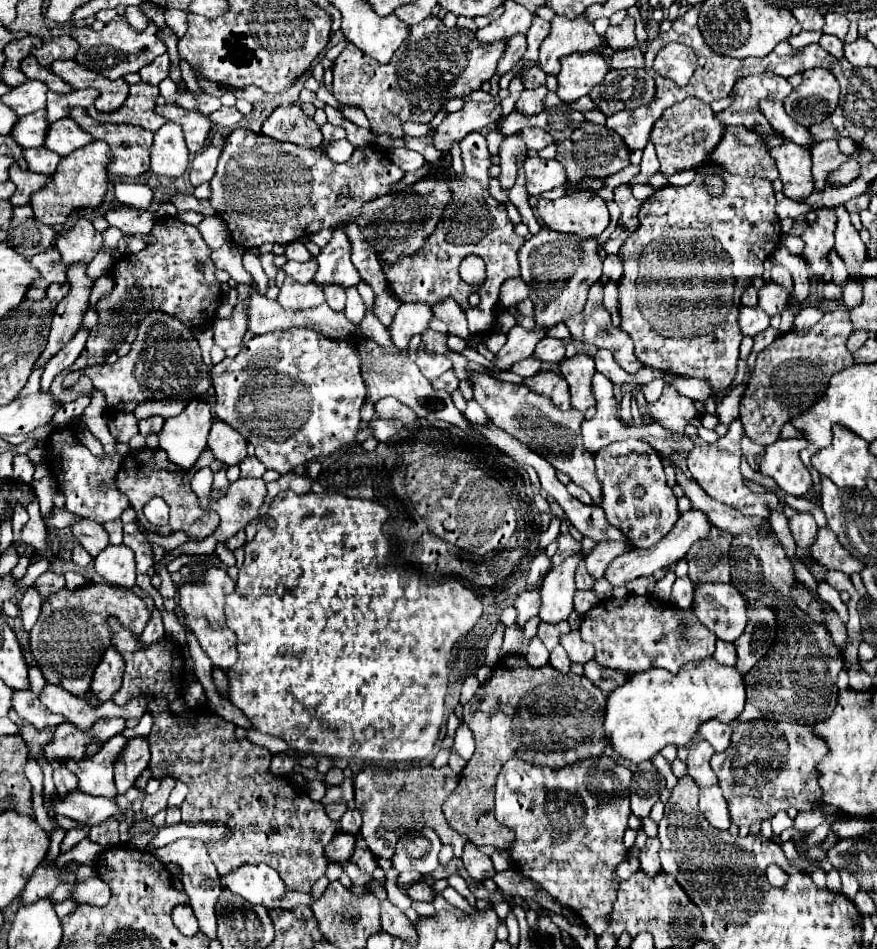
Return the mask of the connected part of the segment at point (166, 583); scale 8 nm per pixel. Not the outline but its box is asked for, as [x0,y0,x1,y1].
[155,565,175,597]

